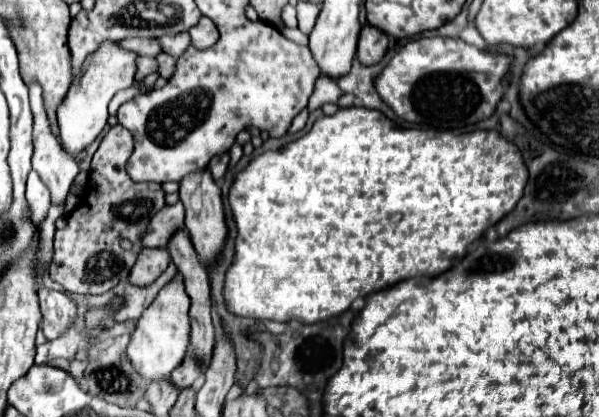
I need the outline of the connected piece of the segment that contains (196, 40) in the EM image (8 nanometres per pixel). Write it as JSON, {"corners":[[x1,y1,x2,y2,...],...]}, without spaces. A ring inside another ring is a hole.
{"corners":[[201,17,199,23,189,31,191,35,191,43,197,47,197,49,207,49,211,45,217,43,219,39,219,31,215,27,215,23,209,19,209,17]]}

